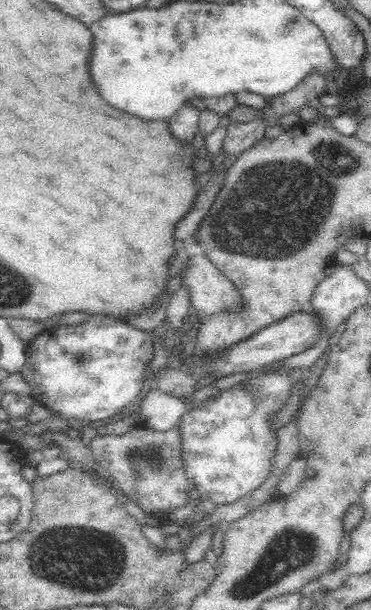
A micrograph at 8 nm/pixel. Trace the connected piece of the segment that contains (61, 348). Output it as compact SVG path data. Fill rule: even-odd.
M88 314L88 319L78 325L57 325L40 331L26 344L25 365L22 372L34 400L66 419L80 419L80 421L102 421L114 417L116 413L120 413L130 405L142 393L146 371L156 357L154 330L136 327L134 323L128 323L124 318L114 317L112 314Z

